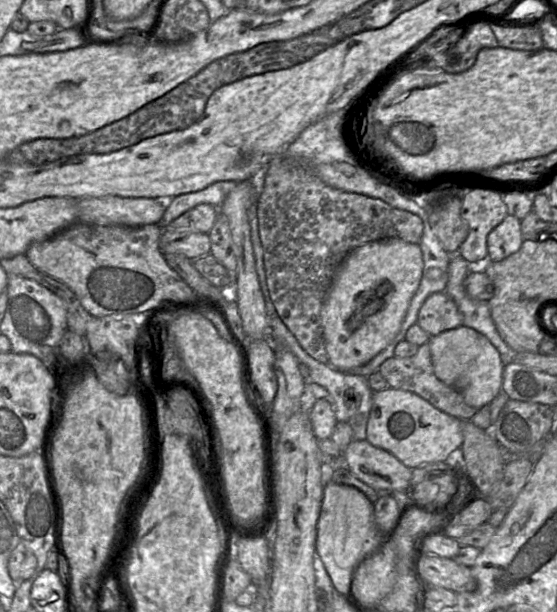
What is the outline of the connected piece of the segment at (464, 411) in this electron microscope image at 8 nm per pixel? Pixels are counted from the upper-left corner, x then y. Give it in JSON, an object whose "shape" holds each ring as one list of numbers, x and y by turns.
{"shape":[[428,342,419,346,417,353,411,357,400,358,393,356,385,360,378,371,385,378,390,388,413,392,438,410,455,418,469,420,478,411,466,404,463,396,456,389,444,384,437,378,434,373]]}

